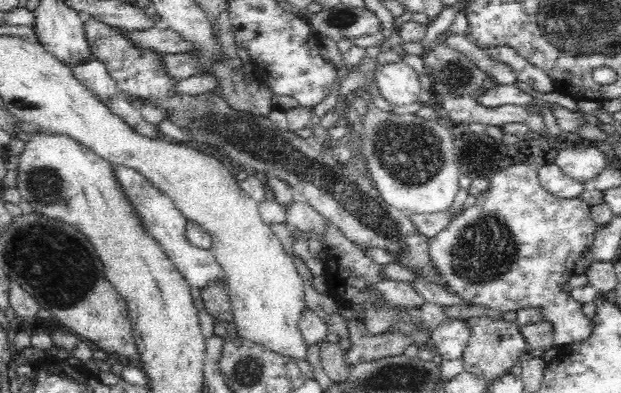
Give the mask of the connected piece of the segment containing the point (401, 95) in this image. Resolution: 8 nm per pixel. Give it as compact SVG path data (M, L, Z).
M404 61L382 66L376 73L379 95L392 106L415 103L423 91L418 74Z

